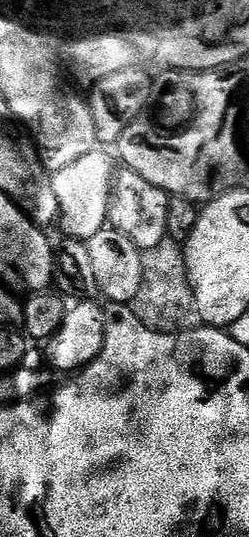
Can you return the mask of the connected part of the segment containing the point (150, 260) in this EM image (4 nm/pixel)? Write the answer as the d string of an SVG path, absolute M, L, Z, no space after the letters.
M170 239L162 241L157 247L142 252L141 288L131 302L131 308L148 328L160 332L180 332L196 328L200 324L194 307L195 296L188 281L186 254L178 242Z

